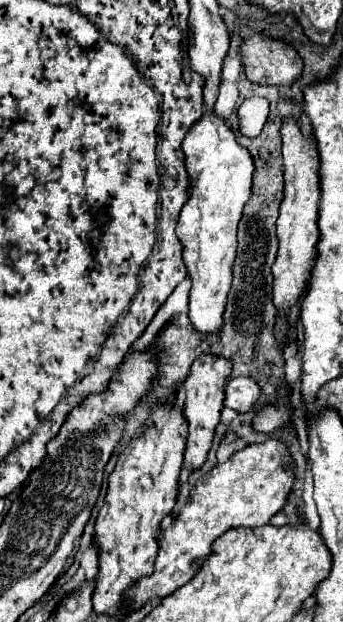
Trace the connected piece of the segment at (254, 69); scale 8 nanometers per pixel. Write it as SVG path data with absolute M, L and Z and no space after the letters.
M249 36L243 40L239 54L247 78L261 86L291 86L303 70L301 56L281 40L265 42L259 36Z

